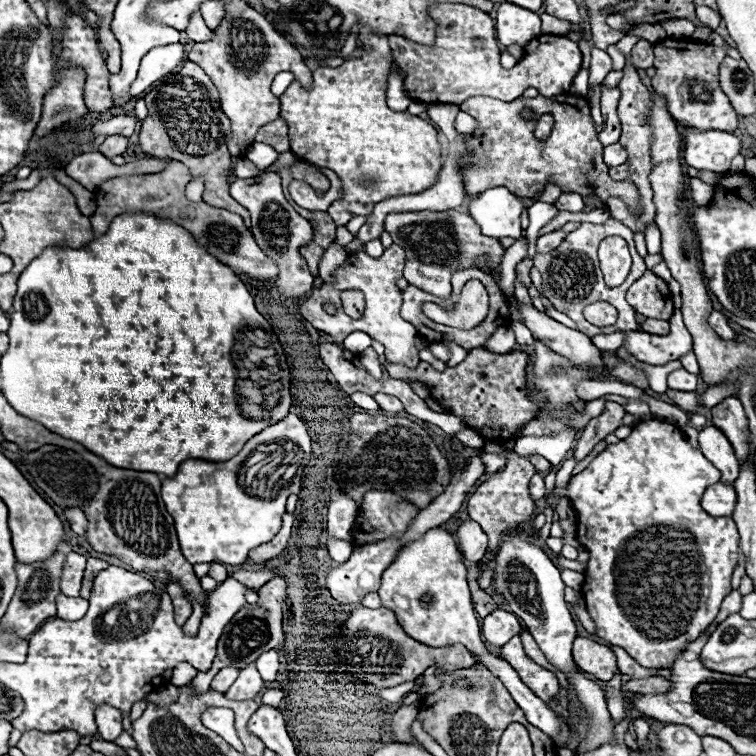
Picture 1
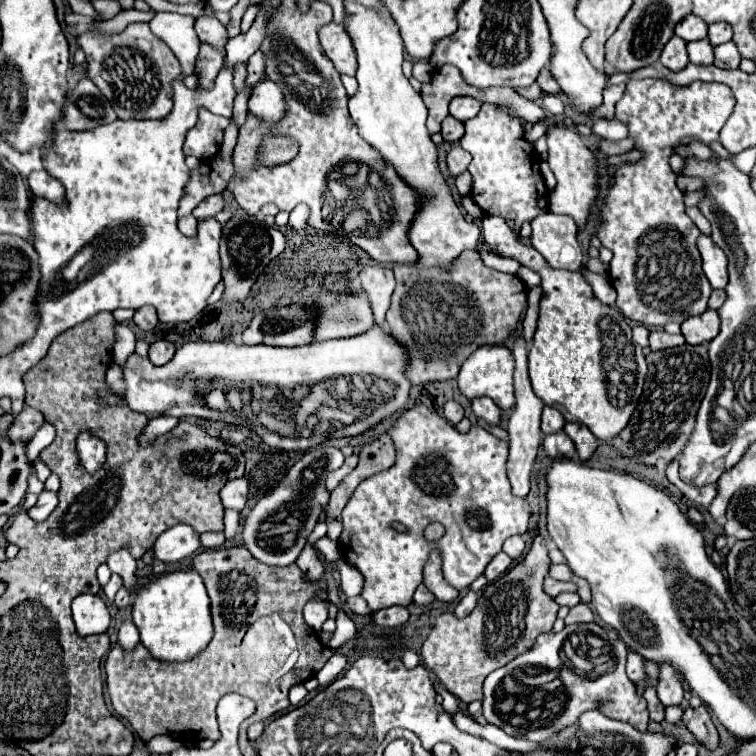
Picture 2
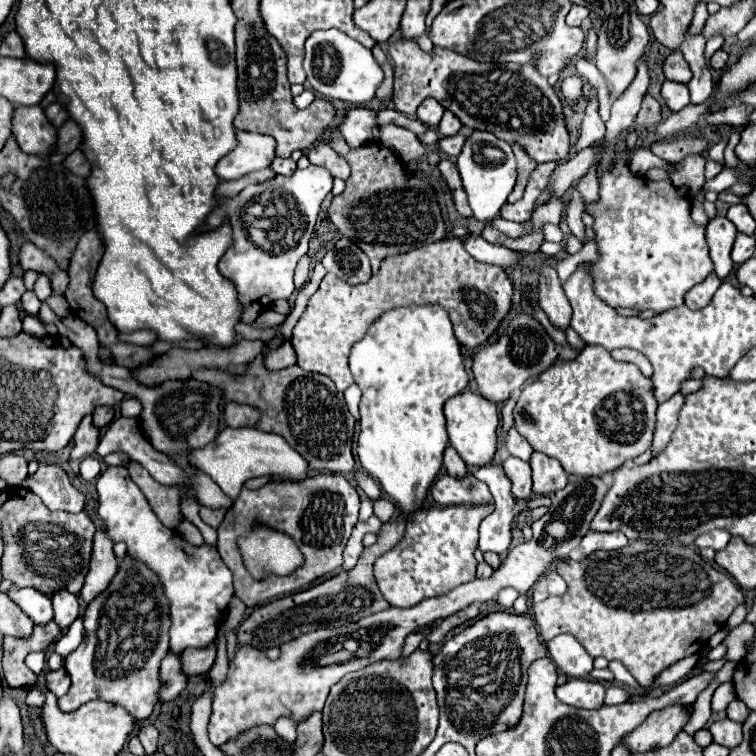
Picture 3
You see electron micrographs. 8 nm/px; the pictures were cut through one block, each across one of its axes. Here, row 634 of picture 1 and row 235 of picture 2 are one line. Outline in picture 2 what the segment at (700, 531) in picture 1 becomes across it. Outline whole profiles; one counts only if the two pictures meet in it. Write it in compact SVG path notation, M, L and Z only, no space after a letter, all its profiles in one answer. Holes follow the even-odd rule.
M628 80L628 88L624 98L616 104L616 118L622 120L628 130L630 138L634 138L636 148L644 150L644 158L638 162L624 164L618 174L614 176L614 186L608 192L608 198L602 202L600 214L602 224L598 228L598 238L602 246L614 252L610 262L610 282L618 292L616 306L620 312L636 324L644 326L666 326L668 322L682 324L690 316L698 316L706 312L708 298L712 286L702 272L700 252L696 248L696 238L700 230L696 224L686 216L682 192L676 186L676 176L668 164L672 156L672 146L680 142L684 136L692 136L702 142L718 140L722 126L726 124L728 116L734 108L732 90L724 84L716 82L692 82L686 88L670 86L664 80Z

